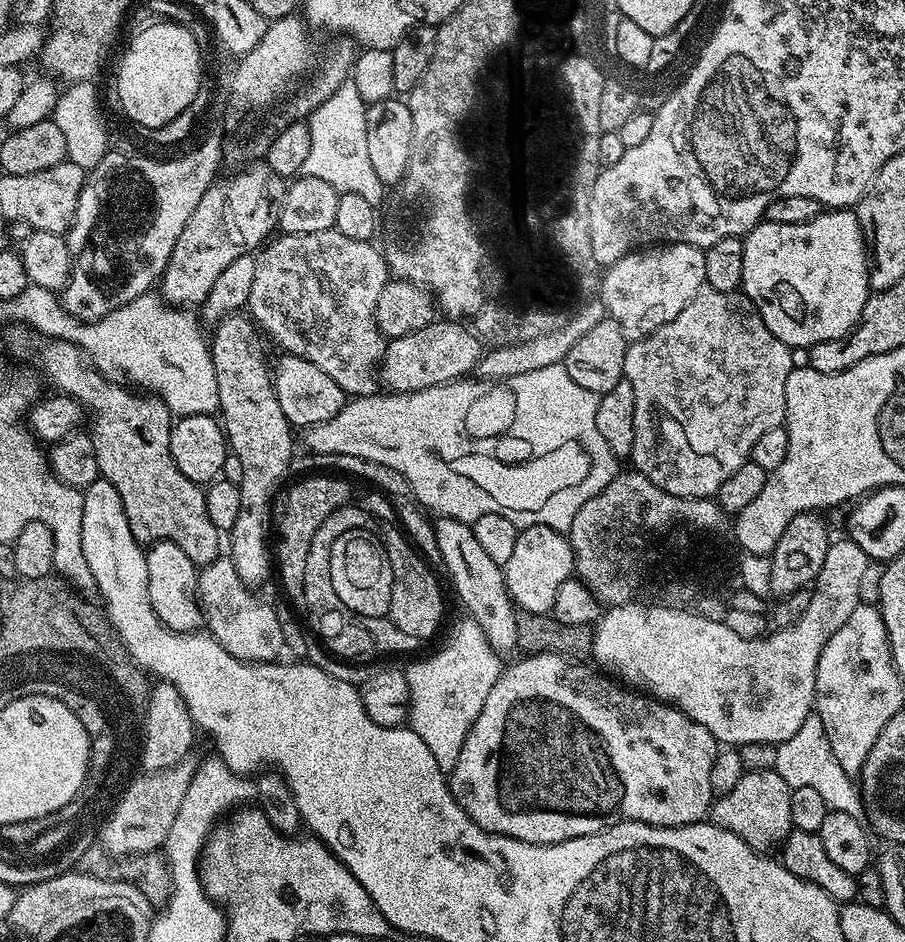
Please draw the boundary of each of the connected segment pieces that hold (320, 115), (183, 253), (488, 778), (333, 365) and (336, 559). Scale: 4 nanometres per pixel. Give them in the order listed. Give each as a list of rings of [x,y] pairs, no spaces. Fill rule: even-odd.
[[[334,90],[322,106],[320,112],[313,110],[306,123],[310,130],[310,154],[304,165],[307,175],[322,178],[322,182],[330,182],[337,192],[359,194],[366,202],[380,206],[386,200],[386,185],[374,174],[374,166],[370,166],[370,154],[366,151],[366,110],[364,100],[360,96],[344,96],[344,92]]]
[[[252,163],[256,164],[226,177],[225,180],[217,179],[208,187],[206,194],[202,194],[202,202],[194,206],[194,214],[190,214],[190,222],[186,222],[182,234],[178,234],[178,242],[170,254],[170,262],[164,268],[162,296],[169,305],[179,306],[184,310],[195,309],[195,304],[196,307],[203,305],[218,279],[218,274],[222,274],[222,270],[226,270],[226,266],[230,266],[234,258],[255,253],[277,231],[286,180],[275,173],[268,163]]]
[[[534,652],[521,655],[519,658],[521,660],[514,661],[509,668],[507,665],[501,671],[498,682],[494,682],[494,690],[490,690],[486,706],[482,706],[482,714],[478,714],[474,726],[470,726],[470,734],[466,734],[462,754],[458,754],[458,762],[450,773],[450,787],[454,798],[460,807],[466,810],[466,814],[470,814],[470,818],[477,826],[488,832],[509,836],[522,842],[557,844],[563,840],[573,840],[579,836],[601,832],[603,828],[620,824],[623,820],[681,828],[687,824],[701,823],[709,815],[714,799],[710,786],[710,769],[714,767],[718,742],[710,734],[710,730],[706,730],[706,726],[694,722],[687,714],[679,712],[671,704],[665,704],[662,700],[621,686],[615,679],[601,674],[595,667],[587,668],[584,662],[577,662],[575,659],[559,656],[553,652]]]
[[[336,227],[277,235],[259,249],[254,266],[254,287],[250,289],[246,305],[253,321],[266,336],[268,331],[269,338],[281,344],[287,355],[314,362],[318,370],[326,370],[326,374],[330,374],[352,398],[370,396],[377,391],[377,372],[386,347],[386,337],[376,324],[376,303],[390,273],[383,251],[374,245],[366,240],[346,238]]]
[[[364,530],[347,532],[334,542],[330,550],[331,595],[337,596],[343,607],[358,615],[387,617],[392,590],[390,561],[379,539],[368,537],[366,533]]]

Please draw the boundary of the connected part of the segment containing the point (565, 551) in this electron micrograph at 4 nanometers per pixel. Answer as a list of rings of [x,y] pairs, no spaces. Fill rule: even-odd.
[[[535,524],[520,528],[516,534],[514,551],[510,562],[503,564],[504,581],[512,603],[521,612],[551,613],[554,597],[562,582],[573,579],[576,559],[572,553],[572,543],[563,532],[555,532],[550,526]]]

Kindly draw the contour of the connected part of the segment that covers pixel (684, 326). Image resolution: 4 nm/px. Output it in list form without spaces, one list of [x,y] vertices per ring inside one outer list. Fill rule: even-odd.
[[[705,287],[682,310],[682,314],[678,314],[678,318],[674,318],[670,322],[666,322],[666,326],[654,330],[654,334],[641,340],[631,341],[628,345],[624,359],[624,379],[630,382],[630,386],[634,386],[634,446],[630,457],[631,467],[635,471],[641,472],[646,478],[650,478],[650,482],[654,482],[654,486],[675,496],[680,496],[684,500],[706,500],[715,497],[722,482],[726,482],[726,478],[730,478],[730,474],[734,474],[734,470],[738,470],[738,466],[749,463],[758,438],[762,438],[762,434],[766,434],[766,430],[774,430],[783,425],[786,414],[786,378],[790,378],[794,367],[792,356],[794,356],[793,349],[778,338],[774,338],[774,334],[770,334],[770,330],[766,330],[758,310],[743,291],[719,292]]]

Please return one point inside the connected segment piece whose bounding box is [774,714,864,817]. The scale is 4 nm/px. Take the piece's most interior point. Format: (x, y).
(806, 759)

